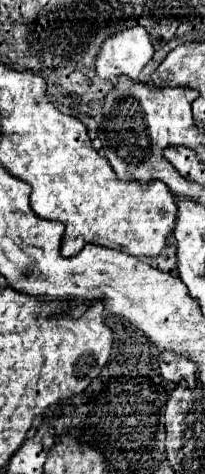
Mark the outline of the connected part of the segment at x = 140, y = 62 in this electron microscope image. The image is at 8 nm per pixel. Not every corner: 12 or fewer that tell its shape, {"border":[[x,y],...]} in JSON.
{"border":[[135,26],[103,42],[97,74],[139,80],[151,36]]}

